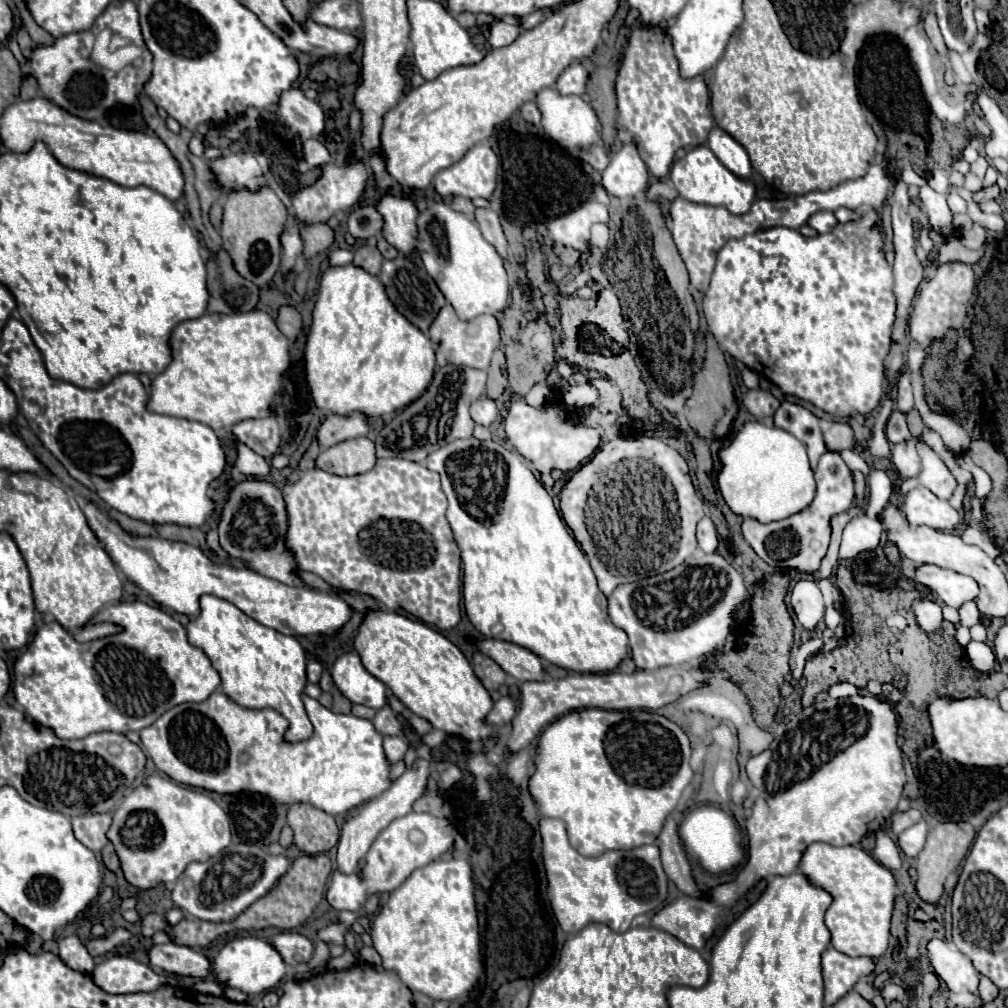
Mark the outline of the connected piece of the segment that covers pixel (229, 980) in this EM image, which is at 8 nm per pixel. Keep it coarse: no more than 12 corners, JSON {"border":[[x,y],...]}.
{"border":[[235,938],[213,958],[217,982],[263,994],[285,976],[261,938]]}

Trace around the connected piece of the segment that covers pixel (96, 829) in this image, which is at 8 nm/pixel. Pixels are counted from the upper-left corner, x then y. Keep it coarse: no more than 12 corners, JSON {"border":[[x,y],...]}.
{"border":[[111,814],[73,818],[73,834],[95,854],[107,844]]}

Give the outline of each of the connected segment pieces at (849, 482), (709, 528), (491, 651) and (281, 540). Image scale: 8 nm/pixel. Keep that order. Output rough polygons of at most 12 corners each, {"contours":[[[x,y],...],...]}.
{"contours":[[[839,452],[817,466],[811,504],[797,512],[797,546],[769,524],[743,520],[743,536],[775,570],[817,570],[829,520],[853,504]],[[709,516],[697,524],[699,548],[713,554],[719,534]],[[475,640],[519,682],[545,678],[539,656],[513,642]],[[233,486],[219,544],[249,570],[309,588],[285,538],[281,490]]]}

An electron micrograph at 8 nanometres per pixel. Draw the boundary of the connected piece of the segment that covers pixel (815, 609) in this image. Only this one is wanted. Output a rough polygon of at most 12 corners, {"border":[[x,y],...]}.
{"border":[[799,580],[791,606],[805,630],[823,618],[823,596],[815,580]]}

